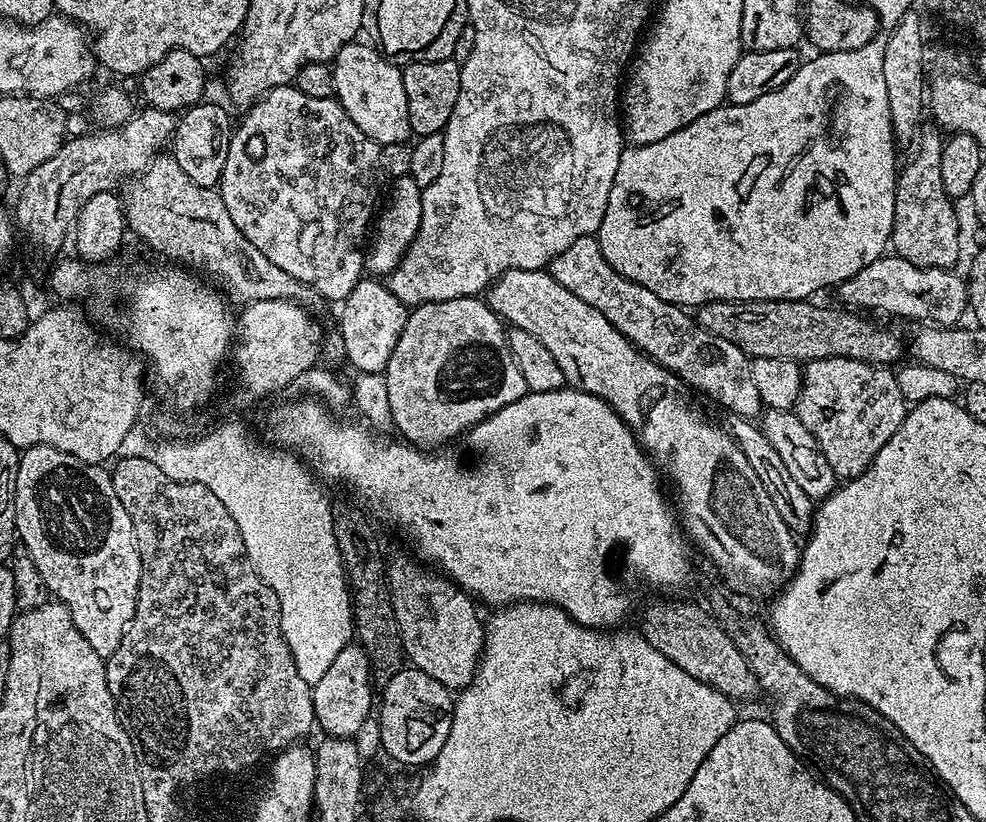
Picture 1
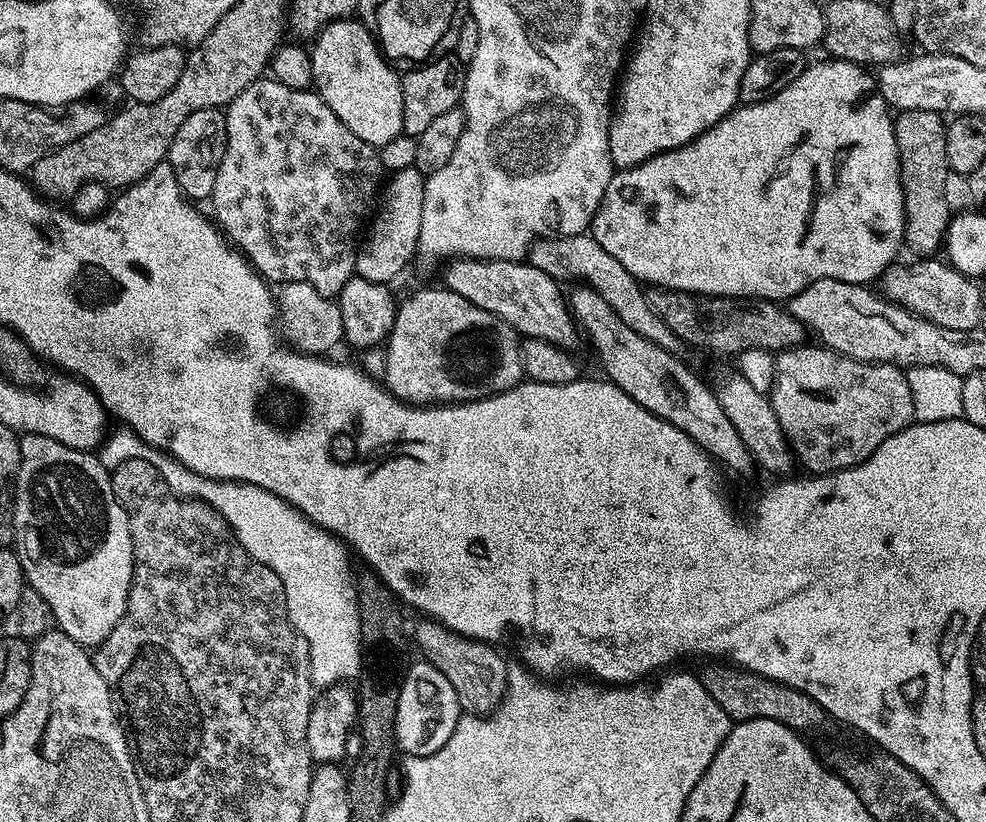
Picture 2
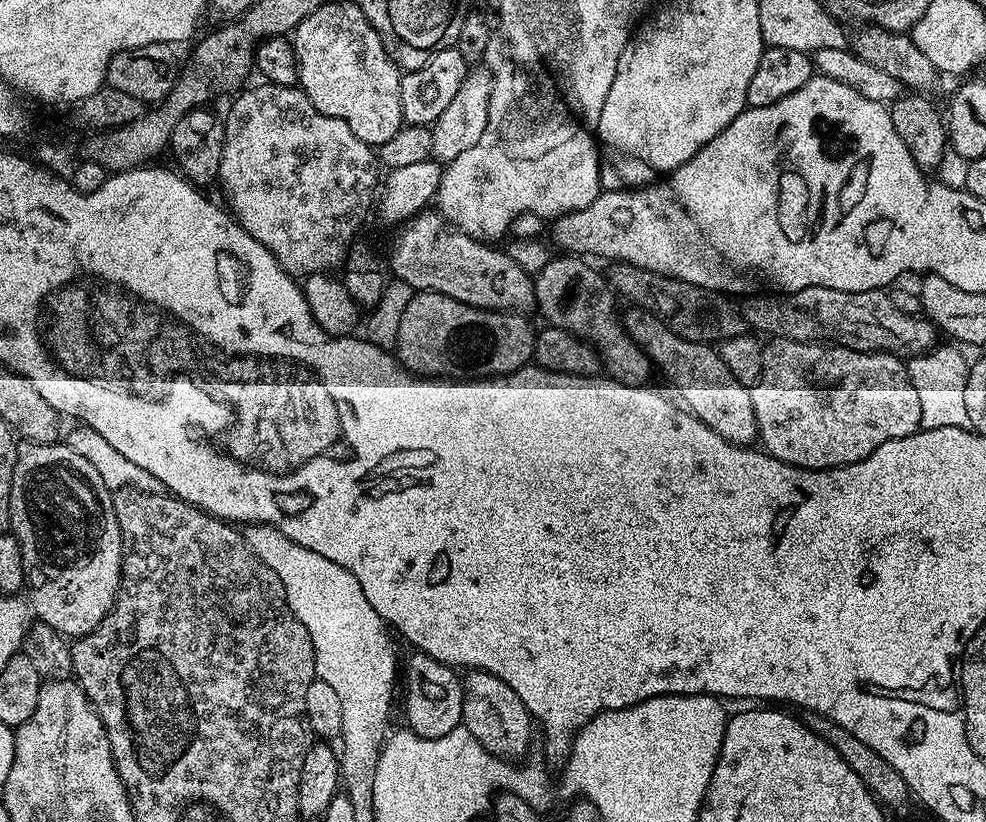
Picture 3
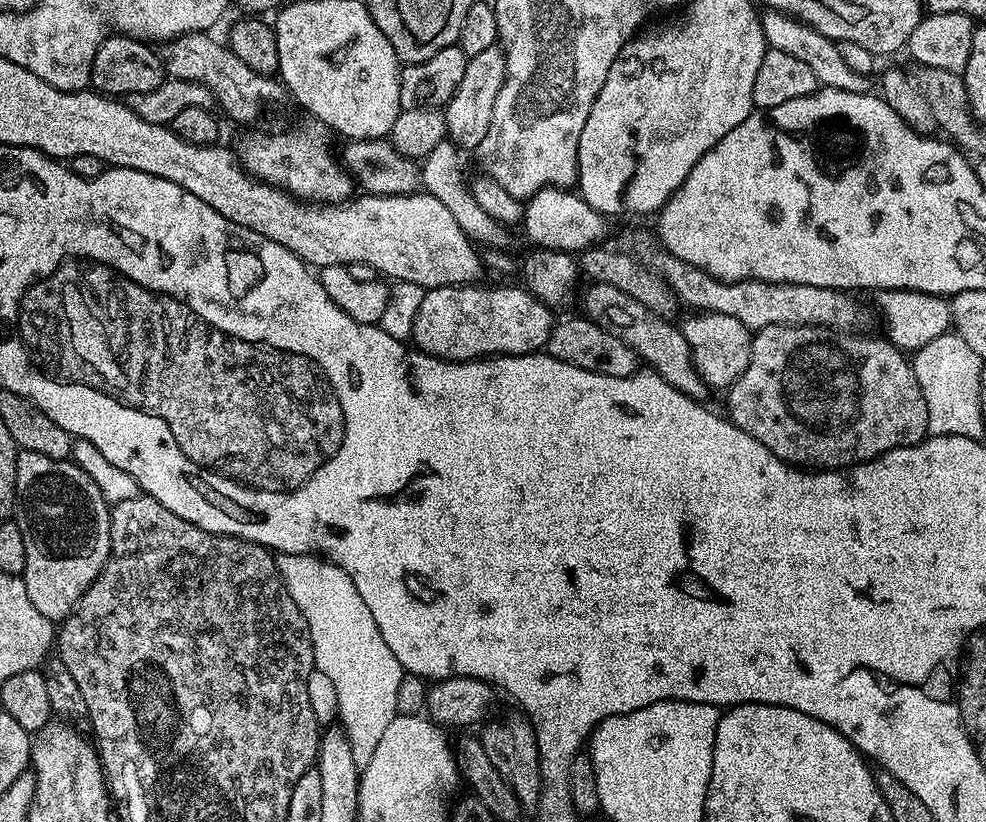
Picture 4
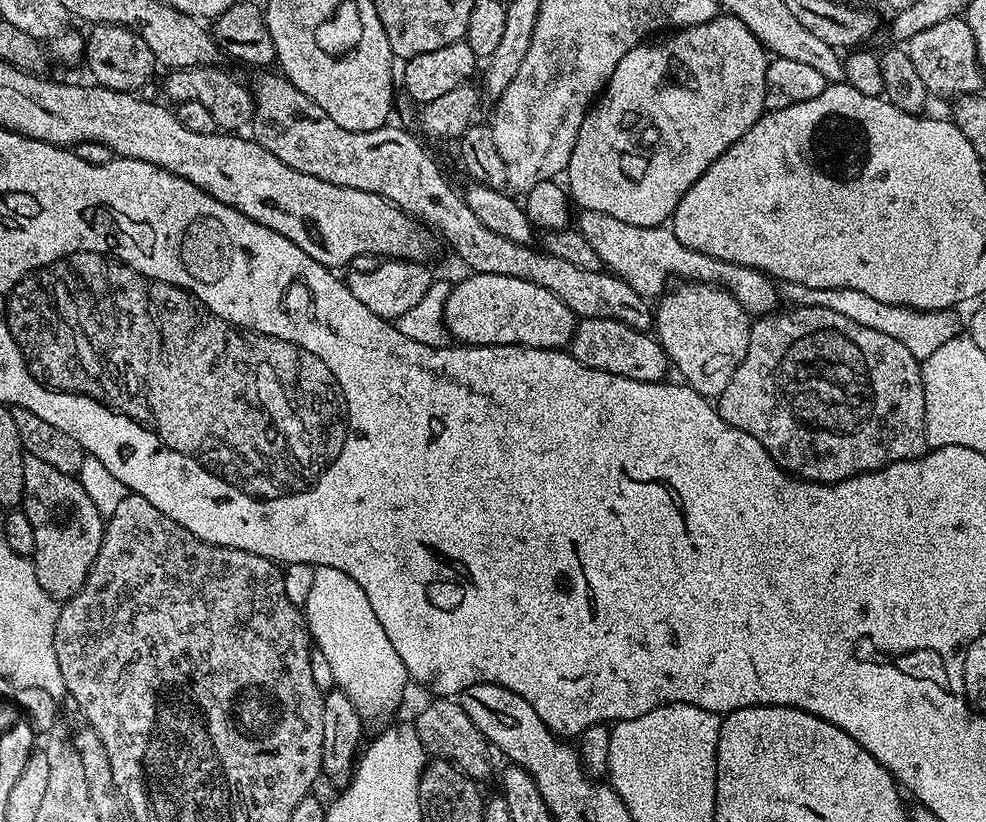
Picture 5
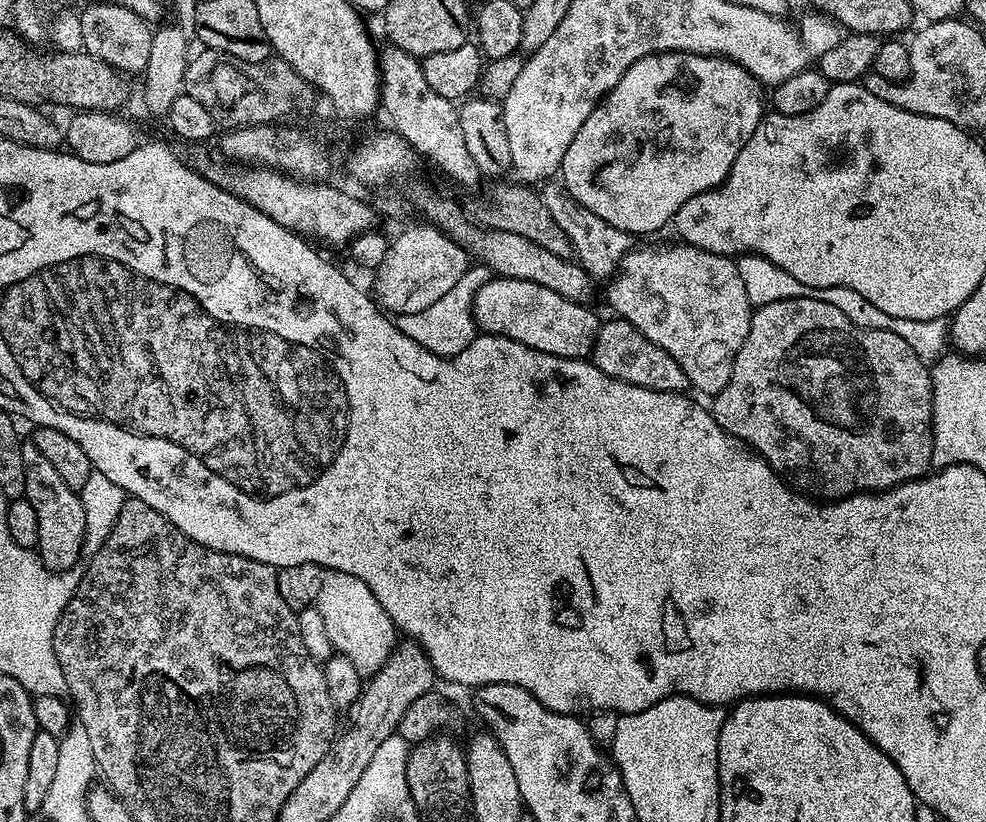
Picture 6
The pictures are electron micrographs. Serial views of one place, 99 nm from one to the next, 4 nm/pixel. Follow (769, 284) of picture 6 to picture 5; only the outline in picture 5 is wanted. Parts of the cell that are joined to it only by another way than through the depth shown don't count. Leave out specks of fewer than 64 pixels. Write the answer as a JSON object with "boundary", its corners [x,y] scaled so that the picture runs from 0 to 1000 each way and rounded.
{"boundary":[[[792,344],[789,355],[794,364],[796,360],[801,365],[802,371],[846,377],[846,382],[854,382],[857,387],[862,387],[862,392],[870,392],[870,397],[882,397],[882,401],[891,401],[892,405],[915,416],[915,421],[919,421],[919,426],[923,426],[923,431],[927,431],[927,436],[934,440],[943,436],[943,431],[947,431],[951,421],[963,416],[963,411],[973,409],[976,404],[976,389],[973,389],[969,384],[971,381],[963,375],[932,380],[926,375],[890,367],[890,363],[882,363],[882,358],[874,358],[874,353],[861,350],[818,350],[812,345]]]}

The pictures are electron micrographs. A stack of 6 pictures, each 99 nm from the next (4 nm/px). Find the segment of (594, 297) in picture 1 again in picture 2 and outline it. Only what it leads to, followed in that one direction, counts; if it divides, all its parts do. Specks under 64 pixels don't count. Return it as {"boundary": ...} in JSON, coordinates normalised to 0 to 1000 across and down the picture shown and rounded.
{"boundary":[[[598,285],[546,290],[540,296],[533,316],[559,341],[584,341],[580,343],[587,343],[611,358],[611,363],[615,363],[615,372],[619,372],[619,377],[623,377],[623,382],[627,382],[627,387],[631,387],[639,401],[651,406],[651,411],[678,426],[687,422],[688,415],[680,397],[675,397],[675,392],[671,392],[669,383],[657,371],[657,356],[650,342],[644,341],[633,327],[631,319],[627,319],[627,314],[622,314],[615,304],[611,304],[611,299],[606,299]]]}

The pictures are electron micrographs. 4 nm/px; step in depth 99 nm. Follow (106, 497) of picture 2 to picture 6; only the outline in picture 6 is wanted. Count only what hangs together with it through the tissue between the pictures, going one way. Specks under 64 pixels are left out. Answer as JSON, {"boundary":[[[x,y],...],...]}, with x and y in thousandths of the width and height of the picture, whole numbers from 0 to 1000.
{"boundary":[[[22,539],[22,562],[26,567],[26,596],[23,607],[34,616],[39,625],[39,659],[37,667],[41,681],[55,698],[65,698],[82,685],[84,651],[87,650],[87,624],[81,600],[71,596],[67,586],[56,574],[55,567],[39,552],[39,543]]]}

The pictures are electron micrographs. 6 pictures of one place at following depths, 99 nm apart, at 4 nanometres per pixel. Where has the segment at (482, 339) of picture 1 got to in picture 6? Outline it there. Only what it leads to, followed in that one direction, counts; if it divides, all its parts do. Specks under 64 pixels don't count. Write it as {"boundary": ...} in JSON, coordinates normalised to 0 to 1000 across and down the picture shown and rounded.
{"boundary":[[[503,336],[497,343],[493,343],[489,353],[485,353],[479,369],[479,386],[483,388],[483,398],[488,405],[512,409],[521,416],[529,416],[529,421],[538,421],[542,426],[550,426],[566,436],[591,438],[599,434],[600,422],[611,393],[610,386],[604,386],[598,376],[596,370],[578,367],[578,363],[570,363],[570,358],[562,358],[562,353],[554,353],[554,348],[546,348],[546,343]]]}

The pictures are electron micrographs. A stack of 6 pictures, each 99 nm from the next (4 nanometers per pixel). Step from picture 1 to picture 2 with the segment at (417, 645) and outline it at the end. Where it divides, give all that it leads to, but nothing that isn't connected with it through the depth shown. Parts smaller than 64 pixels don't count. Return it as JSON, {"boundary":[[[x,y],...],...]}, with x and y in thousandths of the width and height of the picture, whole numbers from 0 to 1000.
{"boundary":[[[431,753],[430,759],[422,764],[422,783],[433,807],[440,809],[448,819],[456,835],[460,835],[460,844],[465,844],[468,863],[477,871],[494,872],[503,865],[503,860],[511,853],[511,842],[515,837],[516,804],[507,799],[508,790],[498,783],[490,783],[487,779],[473,779],[463,769],[449,764],[441,754]]]}

